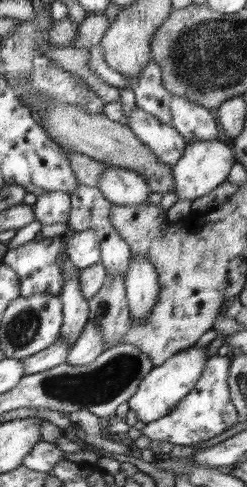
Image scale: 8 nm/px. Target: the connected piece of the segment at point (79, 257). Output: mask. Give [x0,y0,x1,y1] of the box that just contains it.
[66,230,100,270]

